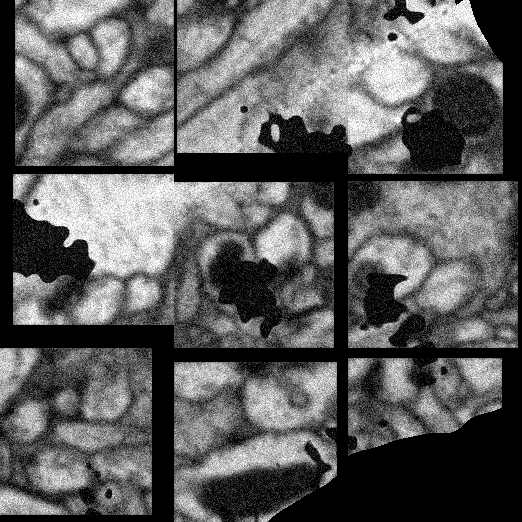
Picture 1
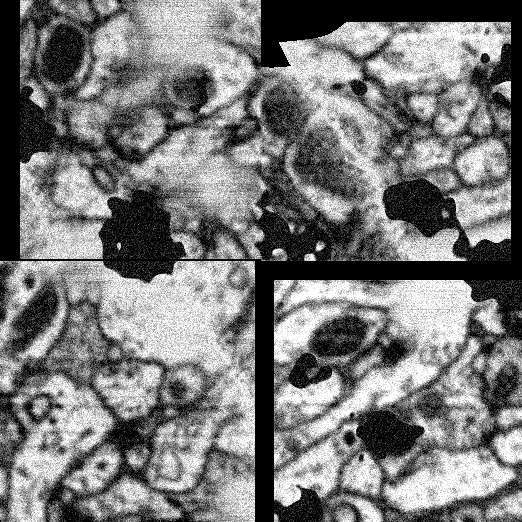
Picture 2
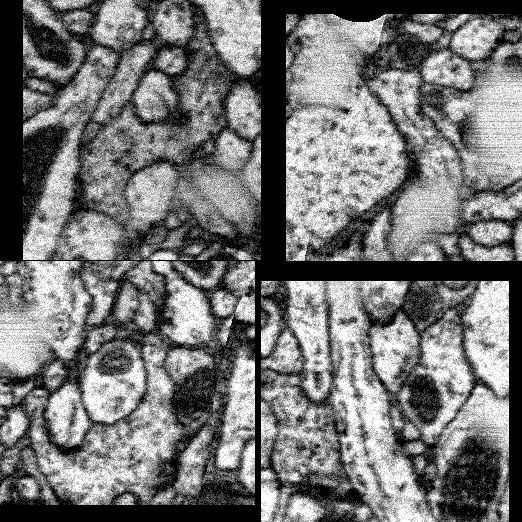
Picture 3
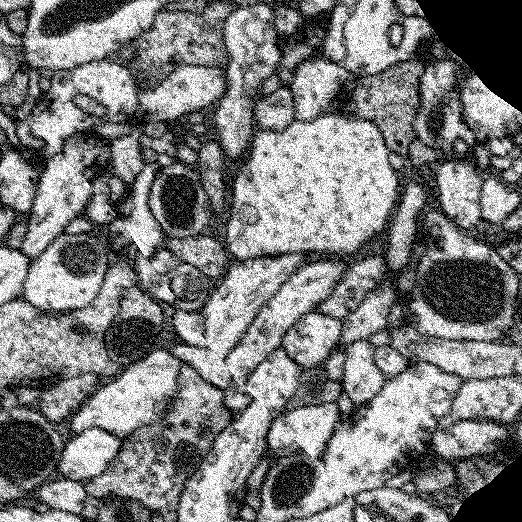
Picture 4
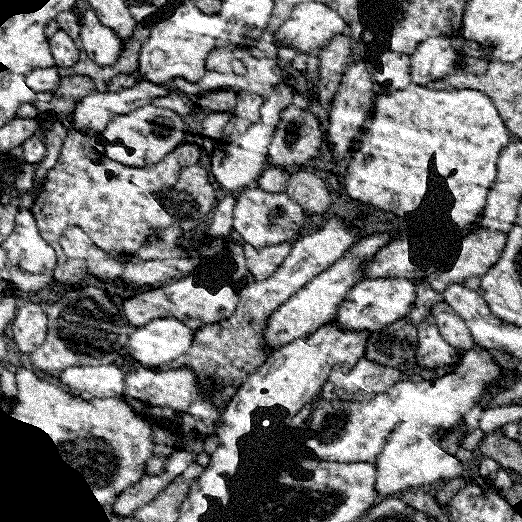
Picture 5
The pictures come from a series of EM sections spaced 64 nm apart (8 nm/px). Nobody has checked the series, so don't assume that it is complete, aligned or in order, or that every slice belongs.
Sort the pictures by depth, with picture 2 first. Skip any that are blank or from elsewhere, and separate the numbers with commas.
2, 4, 1, 3, 5

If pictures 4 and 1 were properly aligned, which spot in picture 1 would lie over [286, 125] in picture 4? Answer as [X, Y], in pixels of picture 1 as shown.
[132, 280]

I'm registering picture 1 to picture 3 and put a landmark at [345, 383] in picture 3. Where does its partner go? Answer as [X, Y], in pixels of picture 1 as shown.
[253, 58]

